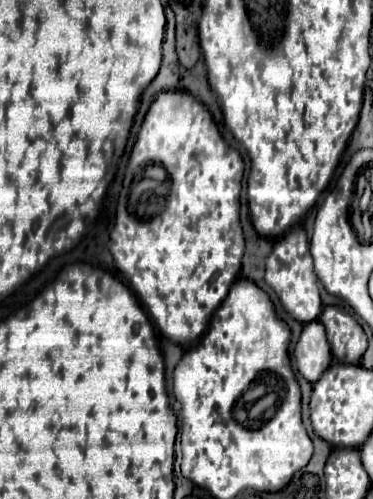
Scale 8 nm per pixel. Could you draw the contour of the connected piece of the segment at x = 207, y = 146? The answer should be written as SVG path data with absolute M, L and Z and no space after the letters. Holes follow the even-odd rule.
M163 91L153 99L129 157L109 249L117 269L125 275L159 331L177 345L191 345L203 337L213 313L239 275L245 249L239 221L241 179L243 159L239 151L229 149L223 141L219 127L203 101L187 91ZM153 165L165 169L167 183L151 183L151 177L139 181L137 175Z

